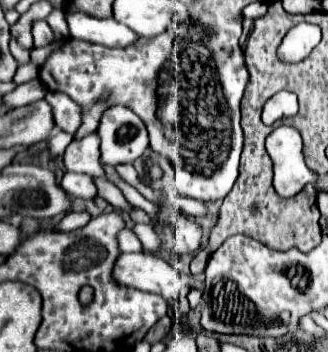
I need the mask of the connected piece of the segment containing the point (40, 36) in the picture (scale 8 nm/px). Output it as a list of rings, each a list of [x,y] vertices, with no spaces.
[[[40,19],[32,25],[32,35],[34,35],[34,47],[44,47],[50,41],[54,41],[50,25],[46,21],[40,21]]]

